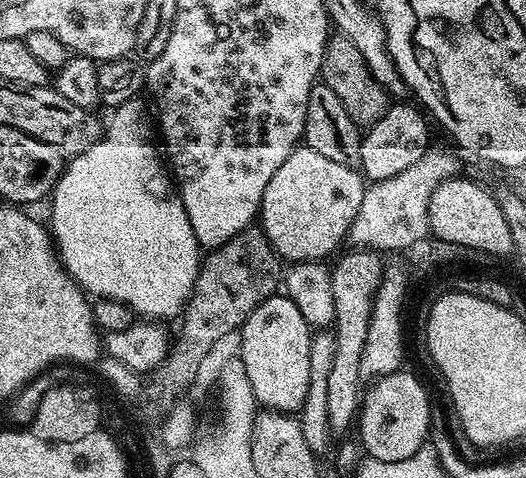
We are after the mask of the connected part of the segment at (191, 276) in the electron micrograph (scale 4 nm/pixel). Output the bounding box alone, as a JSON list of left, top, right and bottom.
[48,98,200,321]

